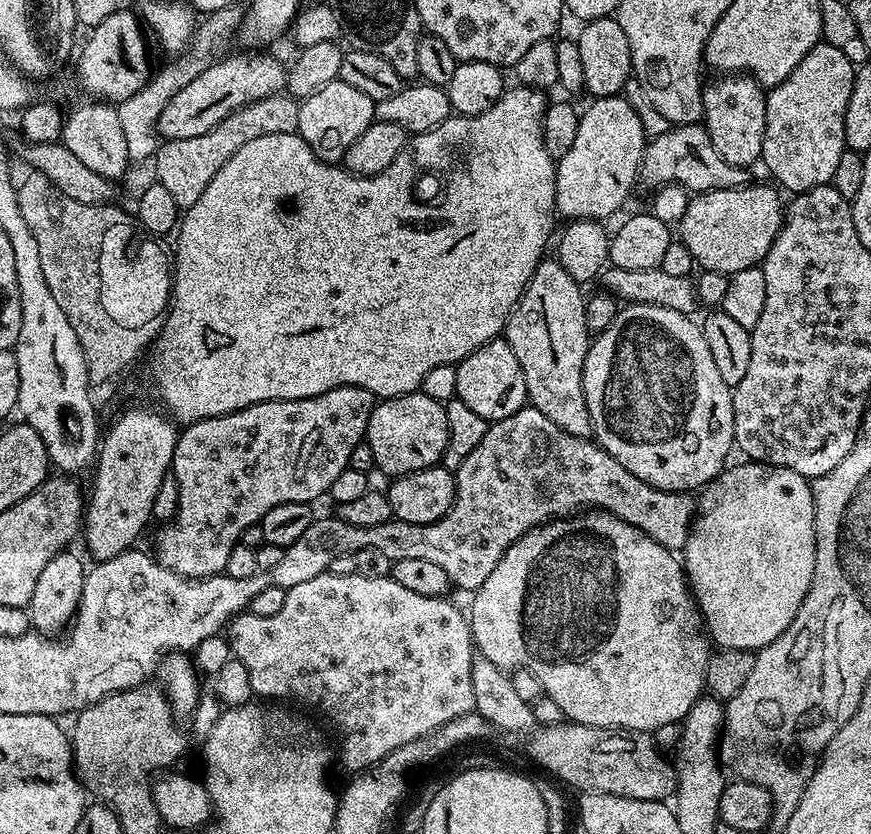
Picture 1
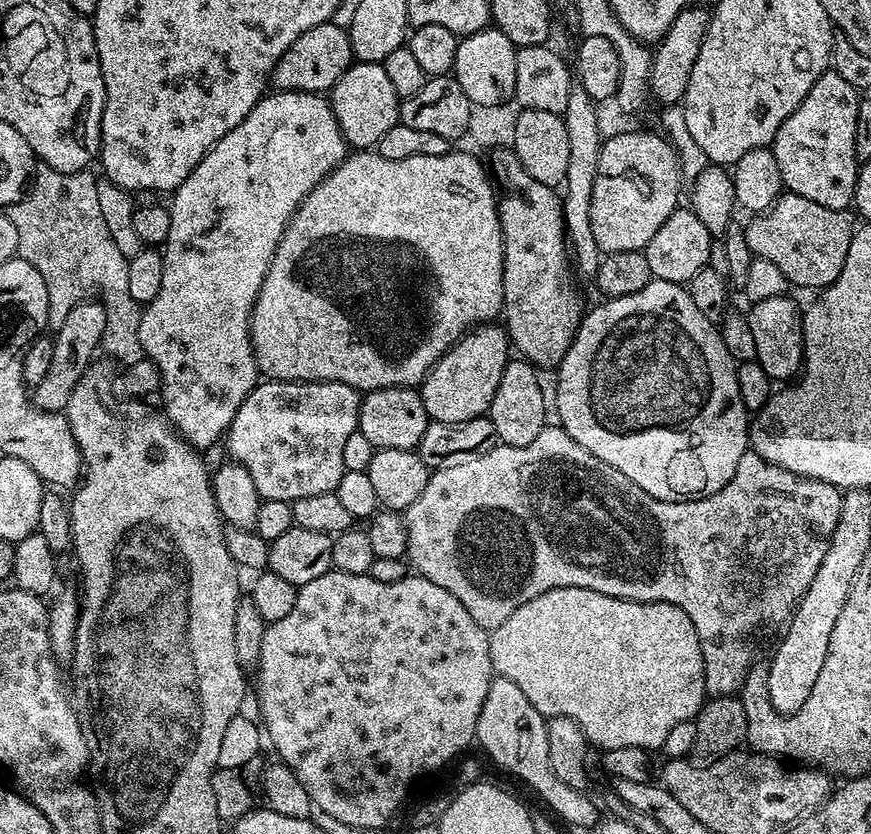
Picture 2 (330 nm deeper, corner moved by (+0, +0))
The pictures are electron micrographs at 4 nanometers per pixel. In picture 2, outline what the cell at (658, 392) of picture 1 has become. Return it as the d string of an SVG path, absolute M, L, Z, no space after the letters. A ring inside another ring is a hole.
M653 278L645 288L638 290L638 294L626 294L626 298L605 299L600 303L604 304L598 305L593 312L591 309L591 311L581 319L580 329L576 331L576 337L572 340L572 345L568 347L568 352L562 358L562 362L558 366L558 371L555 373L555 375L557 374L556 412L560 415L560 420L558 420L559 427L564 428L566 434L570 434L570 438L574 438L574 442L578 442L578 446L586 446L586 450L590 450L590 454L594 454L594 458L598 458L602 462L614 466L614 470L622 470L622 474L626 474L626 478L630 478L630 482L634 482L634 486L642 486L642 490L646 490L646 494L650 494L659 500L699 500L702 496L709 496L718 490L722 490L722 486L726 486L726 482L730 482L730 478L734 478L734 470L738 470L738 458L742 458L742 454L749 451L750 413L748 409L745 408L742 402L742 394L738 390L738 378L736 377L737 361L732 361L732 352L728 349L727 342L720 337L720 332L716 329L717 325L710 318L706 318L706 314L702 314L702 310L698 310L698 306L694 306L694 298L690 298L690 294L685 285L666 282L665 280L657 280L655 278Z

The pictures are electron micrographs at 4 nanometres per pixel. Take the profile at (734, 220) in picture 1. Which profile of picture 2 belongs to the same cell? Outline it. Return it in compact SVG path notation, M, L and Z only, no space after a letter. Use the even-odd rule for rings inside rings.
M785 191L768 209L753 215L742 229L753 257L774 262L786 274L789 285L823 290L842 274L854 231L851 215L851 211L830 210L810 202L810 198L802 198L802 194Z

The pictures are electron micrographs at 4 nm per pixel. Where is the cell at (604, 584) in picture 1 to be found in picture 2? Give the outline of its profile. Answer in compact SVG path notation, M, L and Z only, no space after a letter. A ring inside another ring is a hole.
M578 586L546 590L542 594L530 598L522 606L518 606L504 622L491 629L488 645L496 676L514 682L514 686L518 686L518 690L522 690L522 694L526 694L526 698L530 698L530 706L534 706L534 710L541 712L544 717L565 716L578 722L589 745L596 747L597 744L600 750L621 748L622 746L638 746L649 750L663 749L666 734L670 734L670 730L673 726L678 726L678 722L695 720L706 699L704 655L700 649L700 639L694 630L694 622L690 622L690 618L686 618L682 609L668 604L665 600L623 600Z

